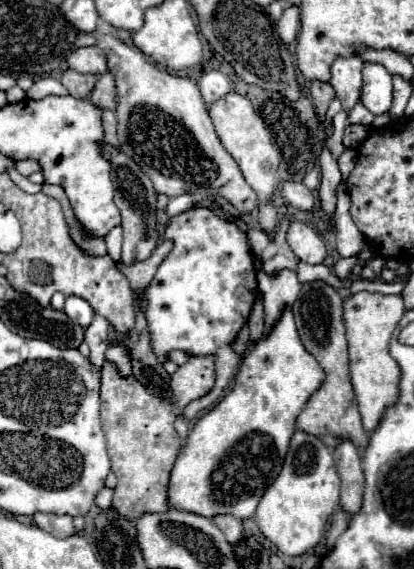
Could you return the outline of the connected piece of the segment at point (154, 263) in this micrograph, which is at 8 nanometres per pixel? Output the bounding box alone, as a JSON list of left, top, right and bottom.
[120,242,172,290]

